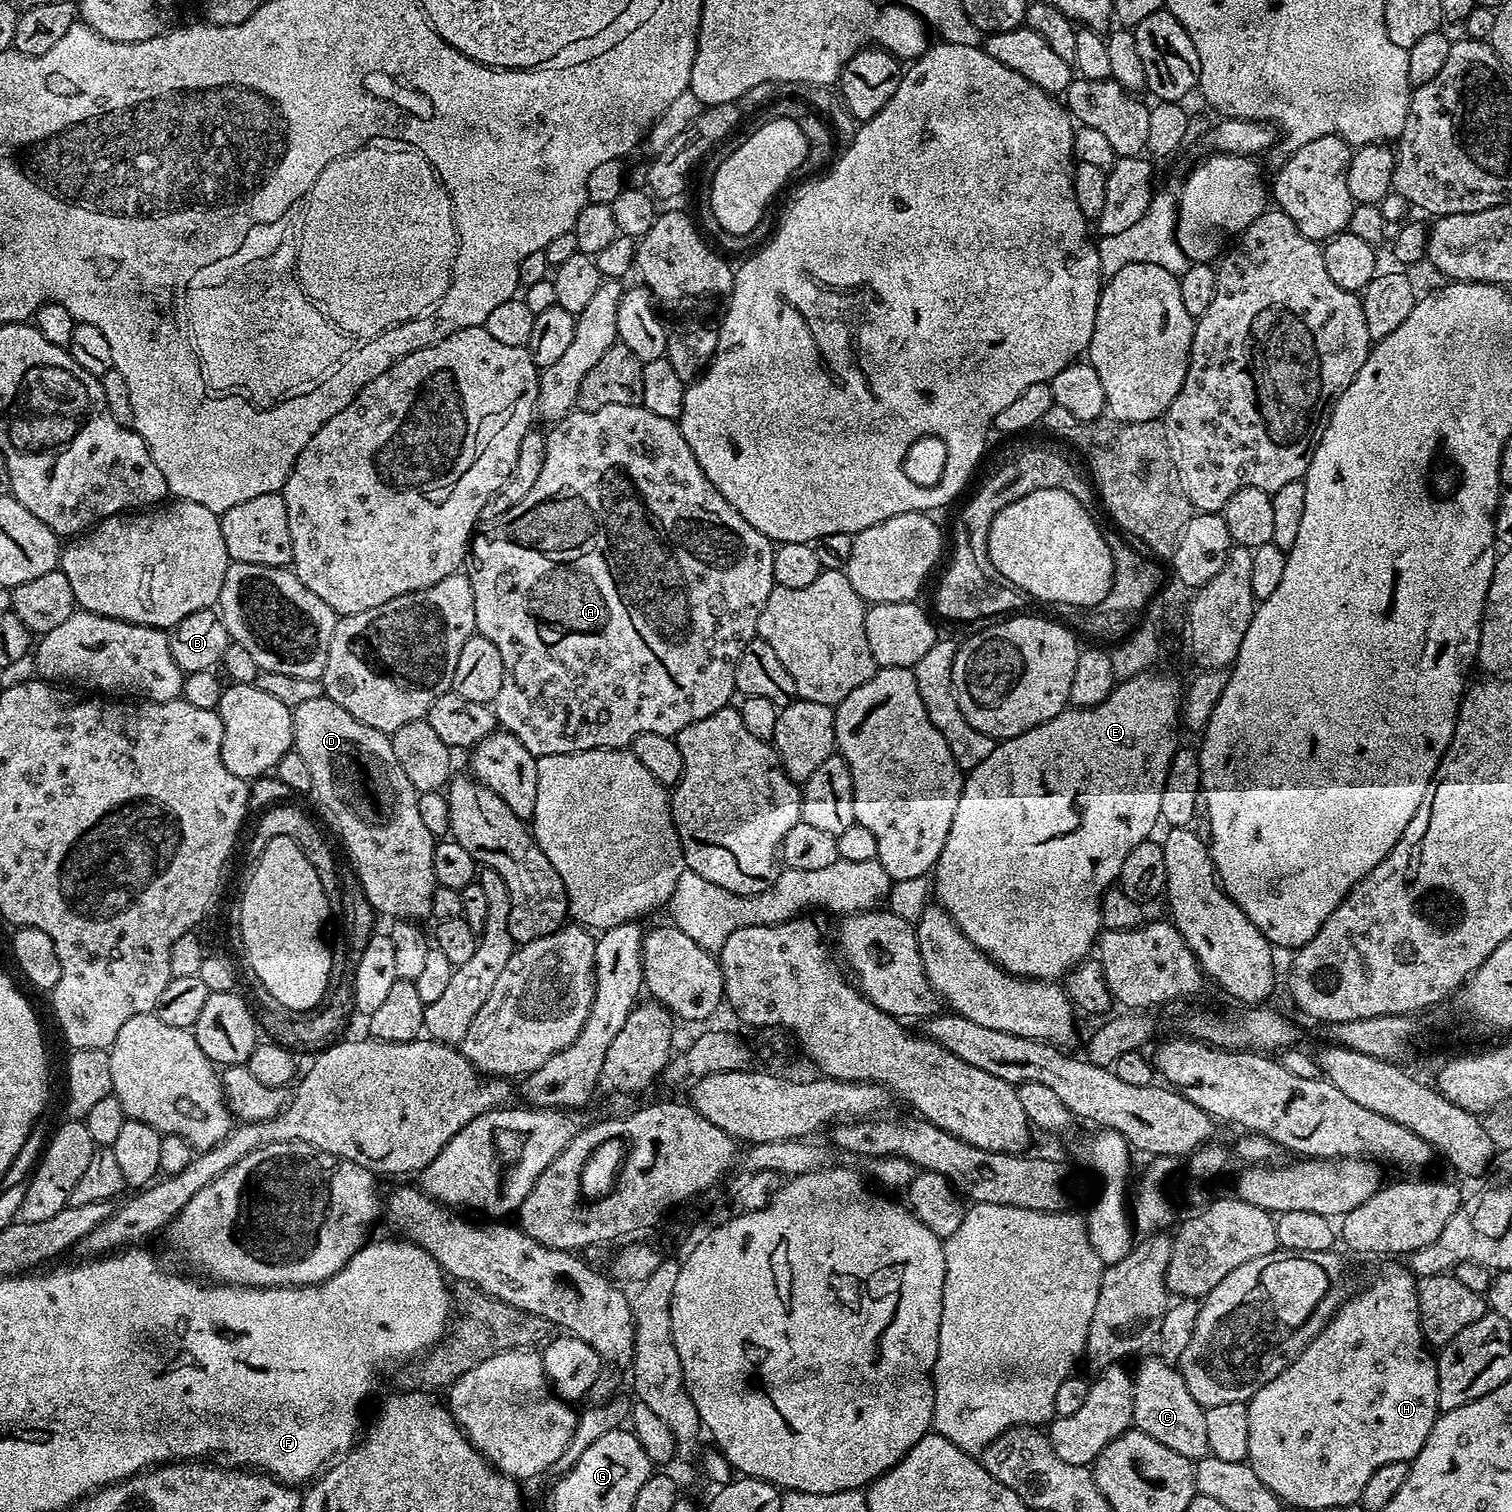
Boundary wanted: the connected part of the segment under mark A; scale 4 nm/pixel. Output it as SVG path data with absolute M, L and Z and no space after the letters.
M602 406L602 410L593 412L573 410L561 420L553 423L550 429L552 429L552 433L549 434L548 441L542 444L543 460L534 486L527 491L526 496L516 506L506 510L506 514L496 517L494 523L489 527L493 528L480 541L477 539L470 548L470 564L472 560L470 579L474 590L476 632L490 638L490 642L494 642L494 646L498 646L498 654L502 654L502 666L504 667L502 690L498 690L495 700L490 705L492 711L496 713L496 723L503 731L514 734L514 738L518 738L518 742L522 742L522 746L526 746L526 750L530 750L530 754L537 758L550 754L574 754L595 748L627 749L631 745L632 739L638 734L662 734L674 738L686 726L729 707L731 700L728 699L736 692L736 663L742 650L756 636L758 614L762 614L762 606L766 606L766 598L770 598L776 584L774 578L776 548L773 541L768 540L766 534L762 534L762 530L754 530L754 526L750 526L750 522L746 522L746 518L742 518L742 514L738 514L738 510L734 510L734 506L730 506L730 502L726 502L726 498L722 498L722 494L714 486L714 482L710 482L710 478L706 478L702 466L698 466L698 458L694 458L694 450L690 450L690 446L686 446L686 438L682 438L682 430L677 421L658 418L658 414L650 414L650 410L646 410L643 406Z

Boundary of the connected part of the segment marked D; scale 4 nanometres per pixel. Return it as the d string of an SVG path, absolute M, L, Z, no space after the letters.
M323 695L292 709L292 742L310 770L311 795L316 796L325 818L340 835L352 859L349 860L351 867L356 869L356 876L373 909L381 917L396 916L392 918L400 922L420 922L423 916L431 917L432 895L438 887L434 878L437 841L418 815L416 787L406 778L406 770L398 766L391 735L374 730L374 726L366 726L366 722L358 722L354 714L346 714L338 702Z

